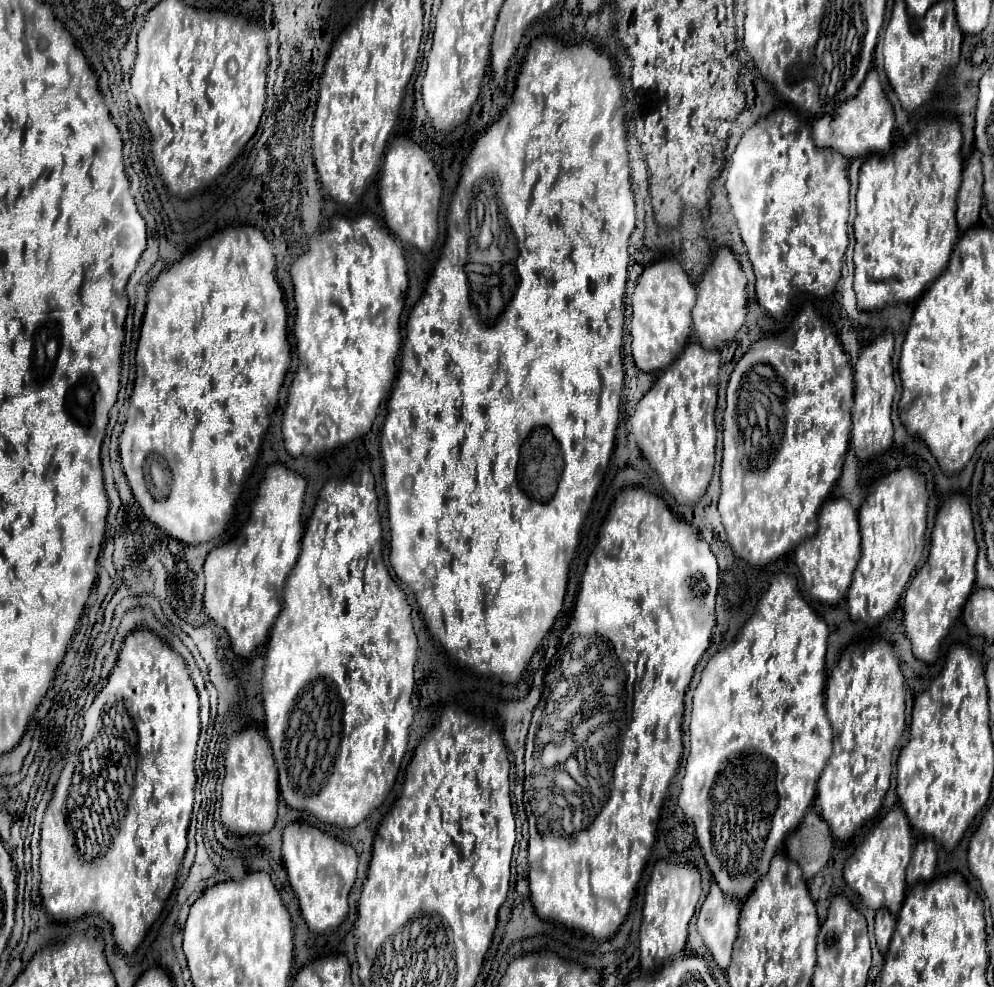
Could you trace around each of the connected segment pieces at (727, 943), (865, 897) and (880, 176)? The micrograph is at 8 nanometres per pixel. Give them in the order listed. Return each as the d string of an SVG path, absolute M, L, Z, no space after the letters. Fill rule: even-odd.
M712 883L710 893L698 913L696 925L706 951L720 969L726 969L732 961L732 945L738 935L738 915L740 903L736 899L728 899L720 887Z
M894 807L886 817L872 829L862 845L854 851L844 867L844 881L856 895L864 901L864 905L872 911L886 907L892 915L896 915L902 907L906 895L906 867L912 857L912 827L908 825L906 813L900 807Z
M934 119L932 123L920 123L916 137L910 137L904 145L892 149L892 153L888 153L888 157L868 157L862 163L860 187L858 187L858 195L856 195L858 215L854 219L854 235L856 235L856 245L854 245L854 291L856 291L860 311L874 311L874 309L882 309L886 305L896 305L896 303L912 305L912 303L918 301L920 293L924 289L928 289L928 285L936 277L940 277L940 273L946 269L952 247L954 247L954 243L960 235L960 229L958 229L958 223L956 223L956 197L958 197L958 189L960 189L960 181L962 181L960 147L962 147L960 125L956 121L948 121L948 119Z

